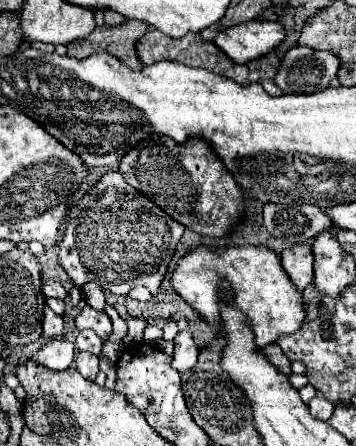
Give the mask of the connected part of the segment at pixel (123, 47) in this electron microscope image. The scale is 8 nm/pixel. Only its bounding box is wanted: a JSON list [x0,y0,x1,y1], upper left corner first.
[68,20,148,70]

